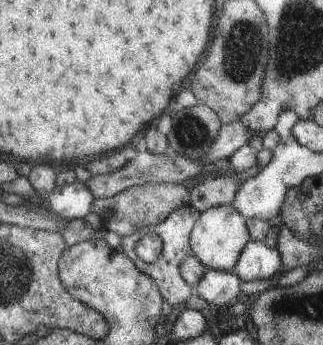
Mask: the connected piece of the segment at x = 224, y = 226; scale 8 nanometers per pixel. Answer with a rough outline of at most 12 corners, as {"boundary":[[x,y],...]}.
{"boundary":[[231,205],[199,213],[188,243],[206,270],[232,271],[250,241]]}

